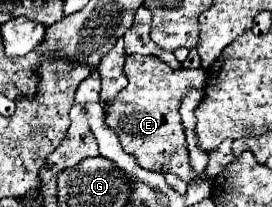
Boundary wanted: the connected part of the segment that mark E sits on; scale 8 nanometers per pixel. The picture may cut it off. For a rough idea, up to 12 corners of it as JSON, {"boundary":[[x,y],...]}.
{"boundary":[[128,55],[106,125],[148,171],[190,169],[180,101],[204,69]]}

